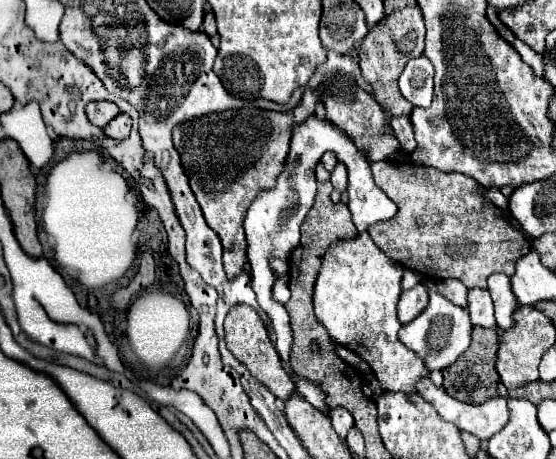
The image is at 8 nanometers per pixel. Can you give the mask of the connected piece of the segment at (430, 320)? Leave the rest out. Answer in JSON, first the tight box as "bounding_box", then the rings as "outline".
{"bounding_box":[400,284,474,372],"outline":[[[432,284],[430,286],[430,304],[418,318],[414,318],[412,322],[408,322],[400,328],[400,340],[404,342],[406,348],[410,348],[416,356],[420,356],[424,360],[428,372],[434,372],[434,370],[442,370],[442,368],[454,364],[456,358],[464,350],[468,350],[468,346],[472,342],[472,330],[474,330],[474,324],[470,322],[468,312],[464,308],[452,304],[444,296],[440,296]]]}

